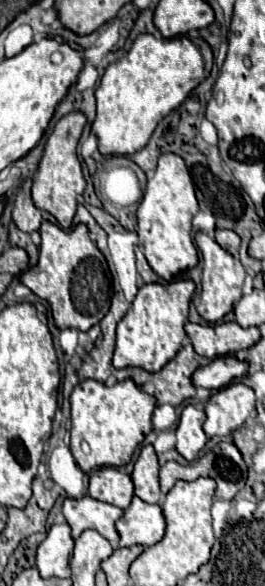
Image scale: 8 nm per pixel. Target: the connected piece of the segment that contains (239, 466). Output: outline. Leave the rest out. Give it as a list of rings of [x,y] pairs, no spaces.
[[[219,443],[215,445],[211,451],[207,451],[207,457],[203,457],[199,463],[189,463],[189,465],[179,465],[175,461],[169,461],[161,467],[161,487],[163,487],[163,493],[169,493],[169,489],[179,481],[195,481],[199,477],[211,477],[215,483],[217,483],[217,491],[215,491],[215,497],[217,499],[223,499],[223,501],[231,501],[239,489],[245,487],[245,481],[247,481],[247,465],[243,461],[243,455],[241,451],[233,445],[233,443]]]

